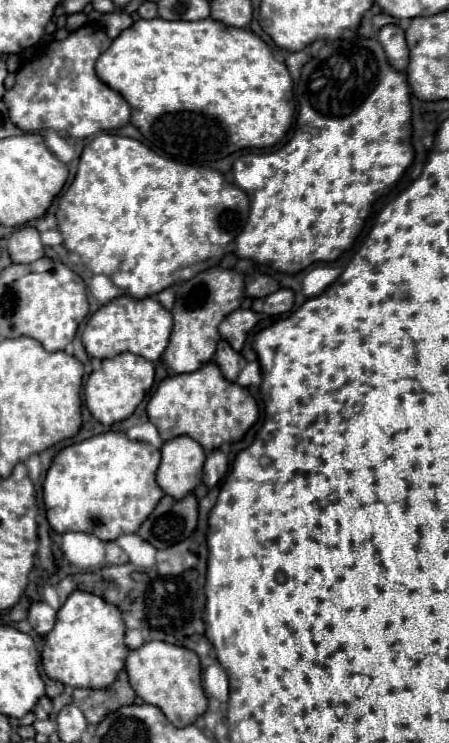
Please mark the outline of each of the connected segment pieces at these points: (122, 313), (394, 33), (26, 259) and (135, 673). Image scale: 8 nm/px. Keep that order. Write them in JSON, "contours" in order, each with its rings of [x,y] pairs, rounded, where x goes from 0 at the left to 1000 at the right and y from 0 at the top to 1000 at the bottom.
{"contours":[[[[272,397],[227,410],[192,435],[183,445],[183,462],[200,480],[241,483],[263,475],[290,472],[330,486],[352,486],[374,464],[383,448],[383,421],[343,400],[303,405],[290,397]]],[[[855,34],[842,44],[842,55],[851,58],[873,90],[900,96],[909,90],[909,61],[900,42],[886,34]]],[[[58,303],[22,316],[18,341],[31,354],[71,354],[98,346],[98,330],[89,324],[85,308]]],[[[330,863],[285,879],[281,906],[303,935],[325,946],[356,952],[374,970],[383,970],[392,978],[428,976],[463,952],[459,935],[450,930],[450,898],[441,882],[414,871],[370,863]]]]}

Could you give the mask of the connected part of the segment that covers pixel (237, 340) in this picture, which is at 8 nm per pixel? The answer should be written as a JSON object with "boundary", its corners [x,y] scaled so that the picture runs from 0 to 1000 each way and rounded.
{"boundary":[[[526,416],[508,421],[508,427],[499,427],[490,435],[490,451],[517,464],[521,472],[535,472],[552,445],[575,435],[575,429],[579,424],[561,416]]]}

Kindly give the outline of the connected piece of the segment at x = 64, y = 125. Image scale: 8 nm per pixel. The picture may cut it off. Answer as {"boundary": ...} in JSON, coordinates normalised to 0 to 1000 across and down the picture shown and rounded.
{"boundary":[[[187,34],[174,42],[160,42],[147,52],[107,58],[71,82],[76,87],[67,87],[67,82],[58,82],[40,93],[36,114],[22,122],[13,122],[13,128],[4,131],[22,149],[27,166],[53,176],[120,174],[120,176],[147,179],[165,187],[196,187],[227,176],[249,176],[249,174],[281,168],[290,163],[290,141],[263,122],[245,120],[232,109],[223,109],[209,96],[214,79],[245,63],[245,58],[249,58],[249,52],[232,44],[227,36],[214,36],[214,34]]]}

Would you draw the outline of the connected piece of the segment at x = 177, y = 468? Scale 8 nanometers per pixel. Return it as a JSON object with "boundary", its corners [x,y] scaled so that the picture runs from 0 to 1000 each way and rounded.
{"boundary":[[[419,585],[388,588],[361,599],[361,620],[347,637],[352,653],[388,672],[410,669],[450,647],[454,604]]]}

